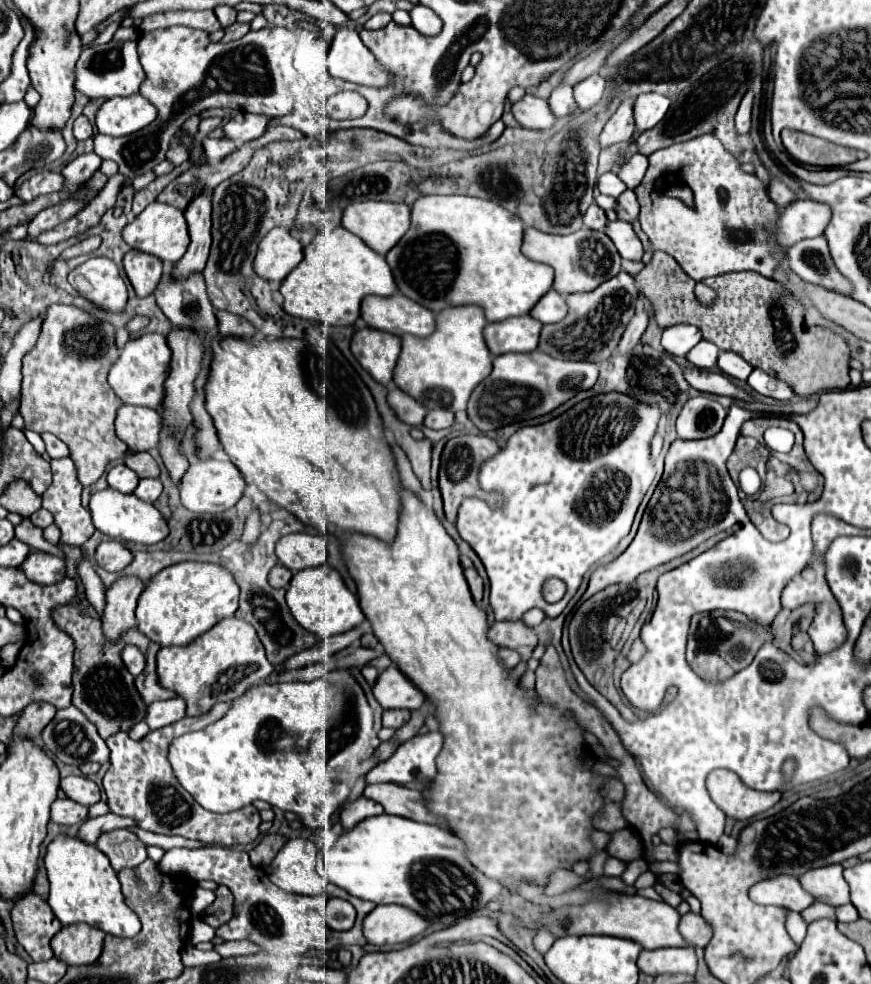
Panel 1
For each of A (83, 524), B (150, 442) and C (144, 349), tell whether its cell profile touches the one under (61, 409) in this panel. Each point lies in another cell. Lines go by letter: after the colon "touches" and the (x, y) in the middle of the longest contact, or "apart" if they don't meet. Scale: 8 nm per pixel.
A: touches (76, 471)
B: touches (115, 430)
C: touches (111, 385)

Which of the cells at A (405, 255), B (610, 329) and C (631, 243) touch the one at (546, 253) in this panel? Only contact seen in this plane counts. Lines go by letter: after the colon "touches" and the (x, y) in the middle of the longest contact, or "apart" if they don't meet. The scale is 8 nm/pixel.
A: touches (535, 260)
B: touches (595, 288)
C: touches (613, 243)

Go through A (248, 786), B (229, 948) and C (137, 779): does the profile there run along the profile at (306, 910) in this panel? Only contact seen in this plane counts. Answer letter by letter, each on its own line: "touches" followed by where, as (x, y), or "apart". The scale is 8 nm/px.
A: apart
B: touches (248, 940)
C: touches (221, 845)

